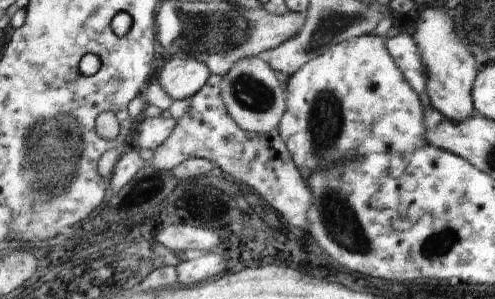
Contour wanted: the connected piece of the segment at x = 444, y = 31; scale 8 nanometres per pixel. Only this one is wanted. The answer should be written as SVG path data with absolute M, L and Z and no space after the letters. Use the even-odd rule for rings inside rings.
M432 6L419 13L420 22L412 38L418 42L424 70L428 71L426 94L430 97L431 106L450 120L466 122L476 112L471 90L479 71L478 62L474 62L471 49L460 40L449 11L445 11L444 7Z

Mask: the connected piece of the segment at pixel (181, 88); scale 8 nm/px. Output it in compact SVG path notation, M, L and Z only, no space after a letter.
M178 55L160 70L158 82L163 84L174 100L186 100L202 91L211 76L211 68L204 61Z

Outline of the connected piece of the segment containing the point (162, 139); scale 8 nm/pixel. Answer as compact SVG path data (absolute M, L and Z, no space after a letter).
M141 115L137 118L139 122L139 131L134 138L133 146L136 149L151 148L157 151L164 143L167 142L168 138L175 132L178 119L170 117L152 117L147 118Z

